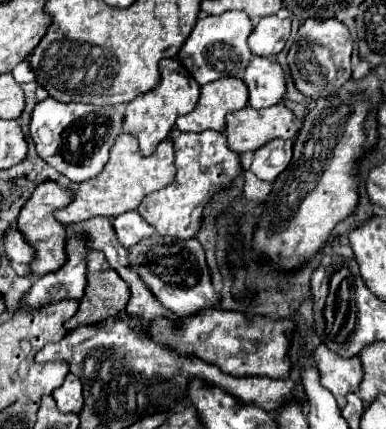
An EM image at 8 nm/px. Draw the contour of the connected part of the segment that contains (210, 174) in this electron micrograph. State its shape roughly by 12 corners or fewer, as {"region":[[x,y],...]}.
{"region":[[172,129],[176,179],[134,211],[190,239],[202,205],[240,173],[218,131]]}

